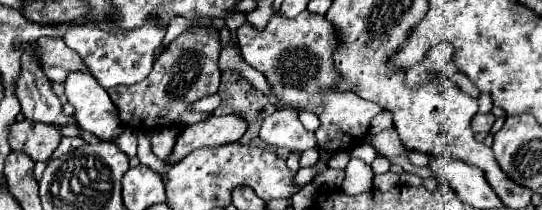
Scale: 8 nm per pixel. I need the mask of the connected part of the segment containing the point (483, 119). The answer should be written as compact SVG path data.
M478 113L474 119L472 119L472 129L474 133L488 133L494 125L496 117L492 113Z

